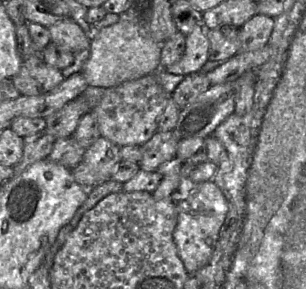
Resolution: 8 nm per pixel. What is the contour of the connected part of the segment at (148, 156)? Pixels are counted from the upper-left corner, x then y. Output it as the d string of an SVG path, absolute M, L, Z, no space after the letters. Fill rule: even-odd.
M156 131L153 137L142 145L140 169L156 171L164 162L175 158L179 141L172 131Z

